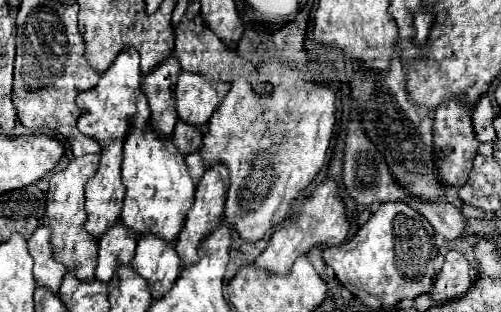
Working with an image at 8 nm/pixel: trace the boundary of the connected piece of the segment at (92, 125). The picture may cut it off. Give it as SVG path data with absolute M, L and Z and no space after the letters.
M131 48L121 52L111 68L101 74L99 84L89 90L81 92L77 96L77 104L81 108L81 118L77 122L77 128L85 134L91 136L101 144L101 164L97 174L87 182L85 188L85 212L87 212L87 222L85 230L99 240L111 226L117 224L121 216L121 206L123 206L123 182L121 182L121 160L123 160L123 142L127 138L127 128L131 128L131 116L135 116L139 122L149 120L149 106L147 98L141 92L141 70L139 70L139 54Z

